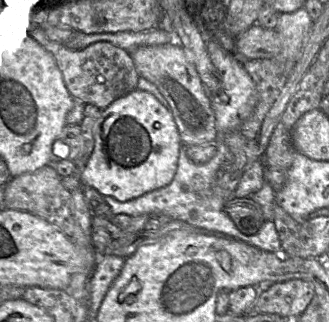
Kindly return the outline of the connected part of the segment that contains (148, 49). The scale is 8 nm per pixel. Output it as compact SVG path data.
M173 43L139 46L127 50L139 76L153 83L165 98L177 125L183 145L202 145L218 139L216 119L211 100L206 95L194 65L187 59L183 49Z

